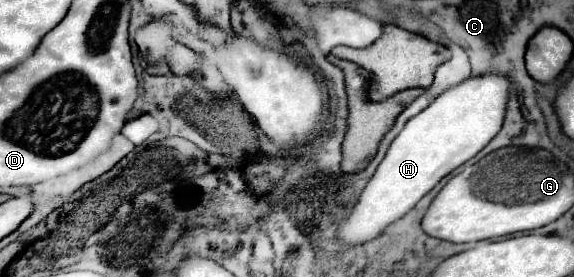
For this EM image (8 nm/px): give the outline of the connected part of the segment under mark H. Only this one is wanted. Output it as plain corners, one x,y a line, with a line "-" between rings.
483,75
461,81
439,95
425,111
409,119
405,129
389,145
383,161
365,185
355,207
339,225
339,245
355,247
373,241
385,231
385,227
407,215
445,175
475,157
501,131
505,107
507,79
501,75

